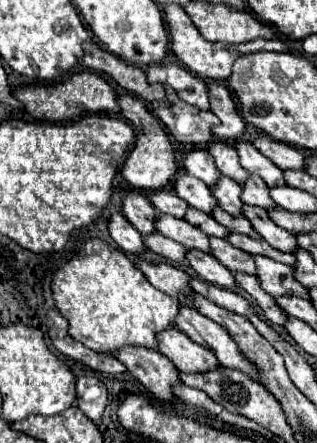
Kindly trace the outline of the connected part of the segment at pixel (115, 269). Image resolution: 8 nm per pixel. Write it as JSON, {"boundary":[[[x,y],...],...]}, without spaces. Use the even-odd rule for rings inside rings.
{"boundary":[[[87,239],[77,249],[71,259],[61,264],[51,284],[59,312],[69,320],[69,334],[103,354],[115,354],[123,346],[157,350],[157,334],[173,328],[179,302],[153,288],[121,250],[102,240]]]}

